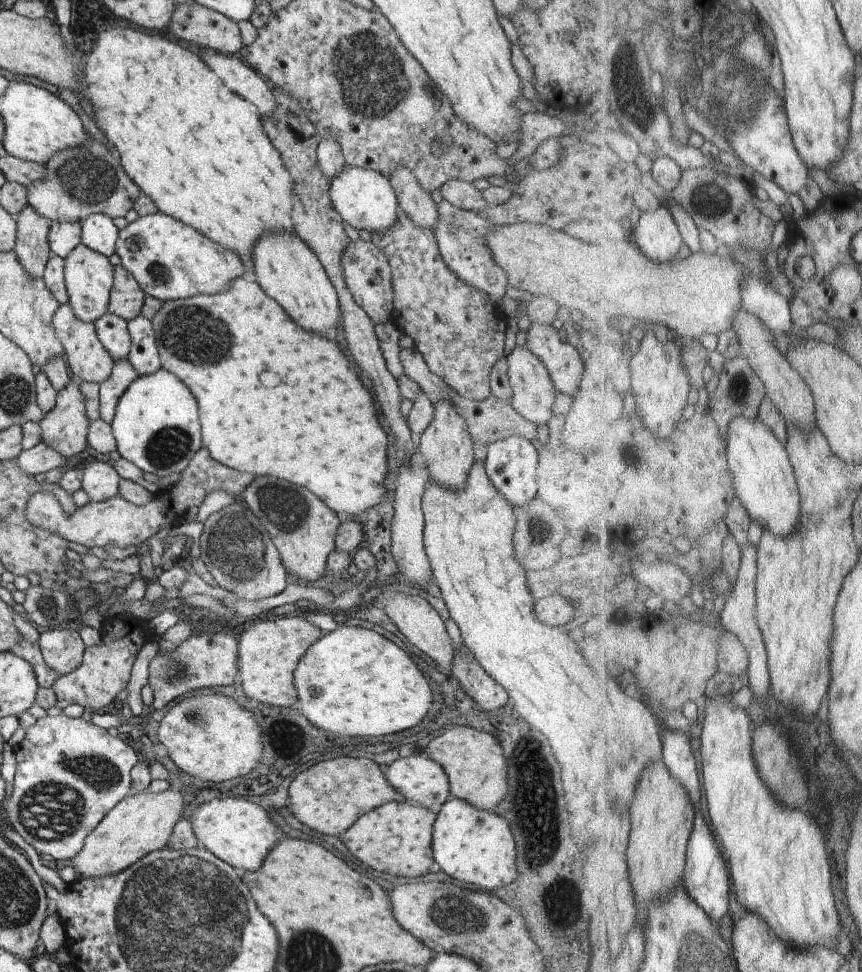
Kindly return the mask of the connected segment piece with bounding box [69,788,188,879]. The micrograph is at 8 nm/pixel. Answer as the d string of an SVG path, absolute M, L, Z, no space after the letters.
M168 788L158 793L150 790L131 793L104 816L94 832L88 834L84 848L69 864L76 870L78 879L118 873L148 853L168 846L172 830L183 819L187 807L185 796L176 789Z

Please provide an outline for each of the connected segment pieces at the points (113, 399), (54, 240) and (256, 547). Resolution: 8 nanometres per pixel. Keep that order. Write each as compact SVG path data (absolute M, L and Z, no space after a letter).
M128 358L113 362L112 372L104 382L99 383L100 419L111 424L115 417L116 407L126 388L138 378L138 373Z
M51 221L48 246L53 255L65 259L73 248L82 242L80 222Z
M241 500L208 516L199 538L200 557L215 582L240 599L262 600L282 592L290 582L282 558L269 531Z

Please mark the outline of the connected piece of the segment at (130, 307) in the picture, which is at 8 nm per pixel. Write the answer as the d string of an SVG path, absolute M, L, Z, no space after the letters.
M122 265L114 267L114 284L109 294L108 312L127 322L141 314L146 294Z

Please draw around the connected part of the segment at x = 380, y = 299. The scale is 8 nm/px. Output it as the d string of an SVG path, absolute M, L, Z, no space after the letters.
M361 238L355 242L348 240L341 250L341 265L346 286L350 289L356 304L370 316L370 320L380 323L392 318L394 288L388 256L372 241L366 242Z

